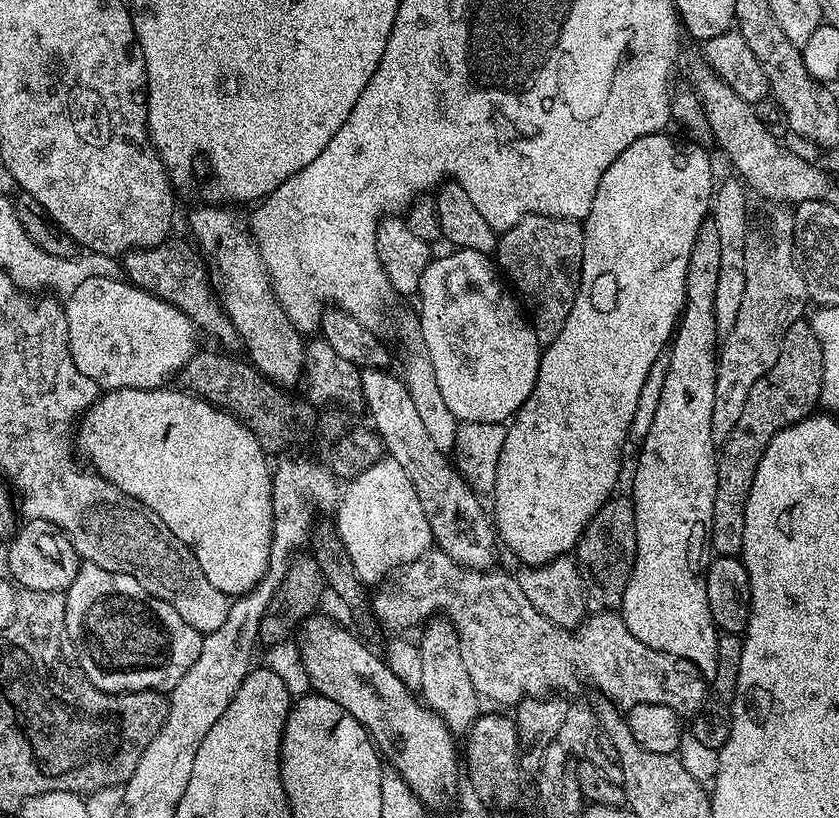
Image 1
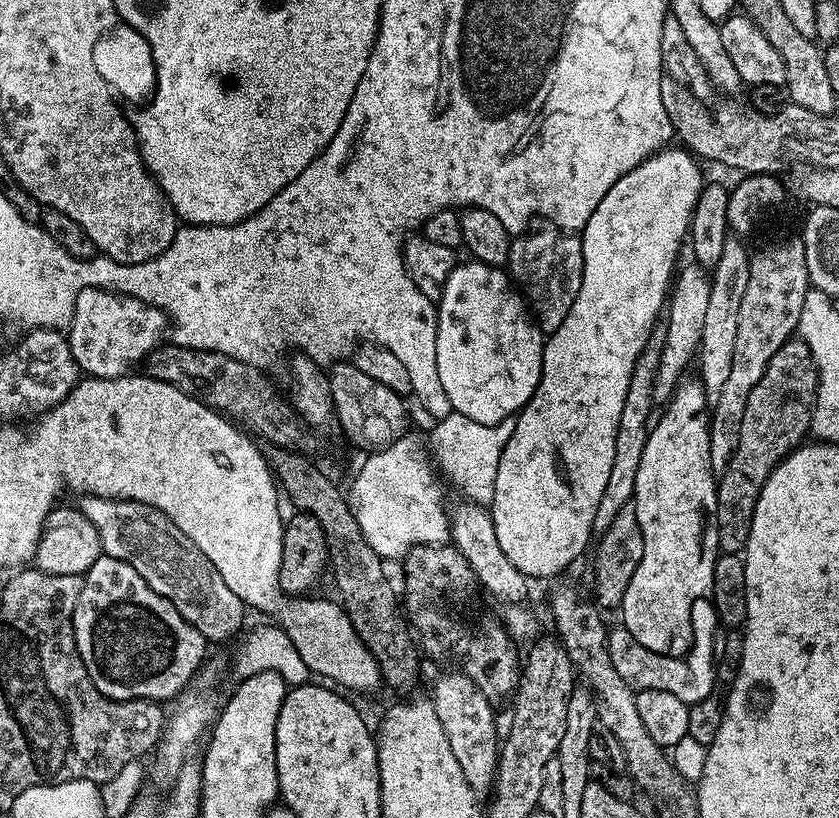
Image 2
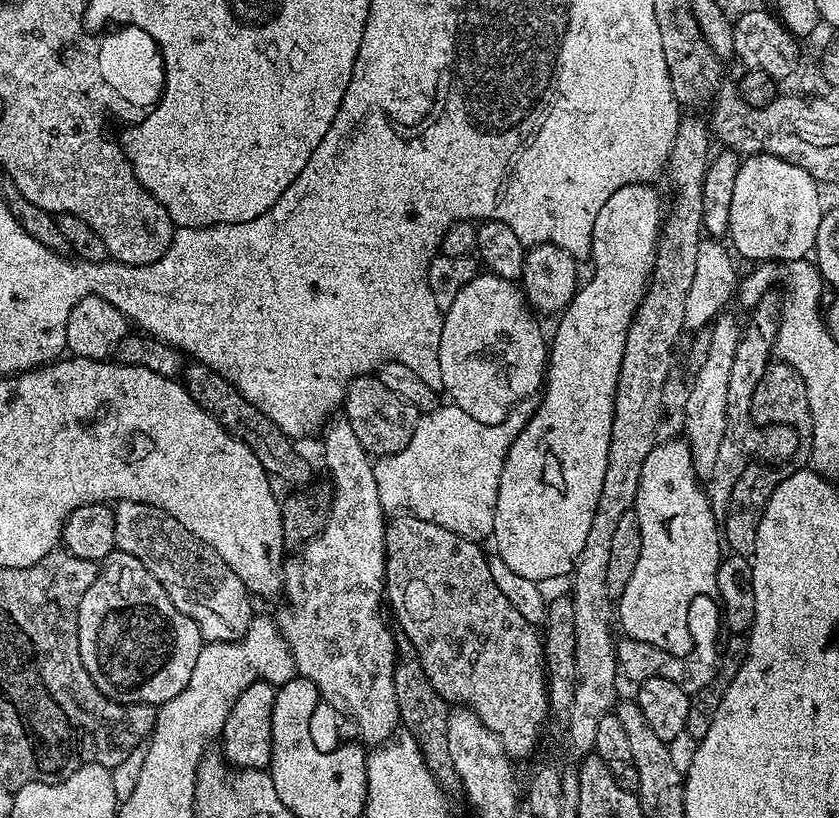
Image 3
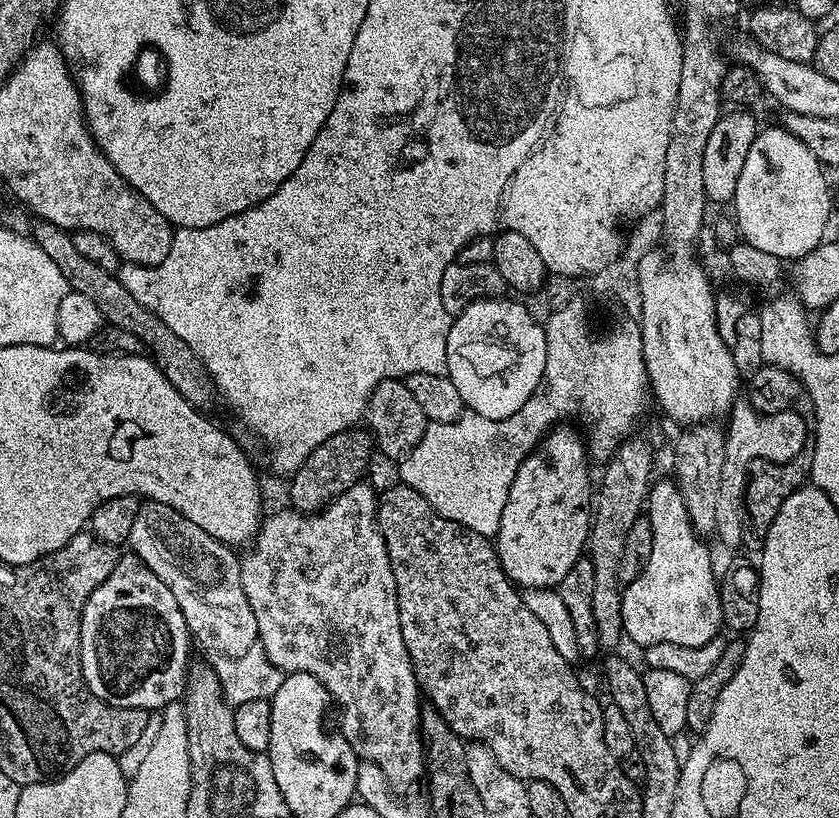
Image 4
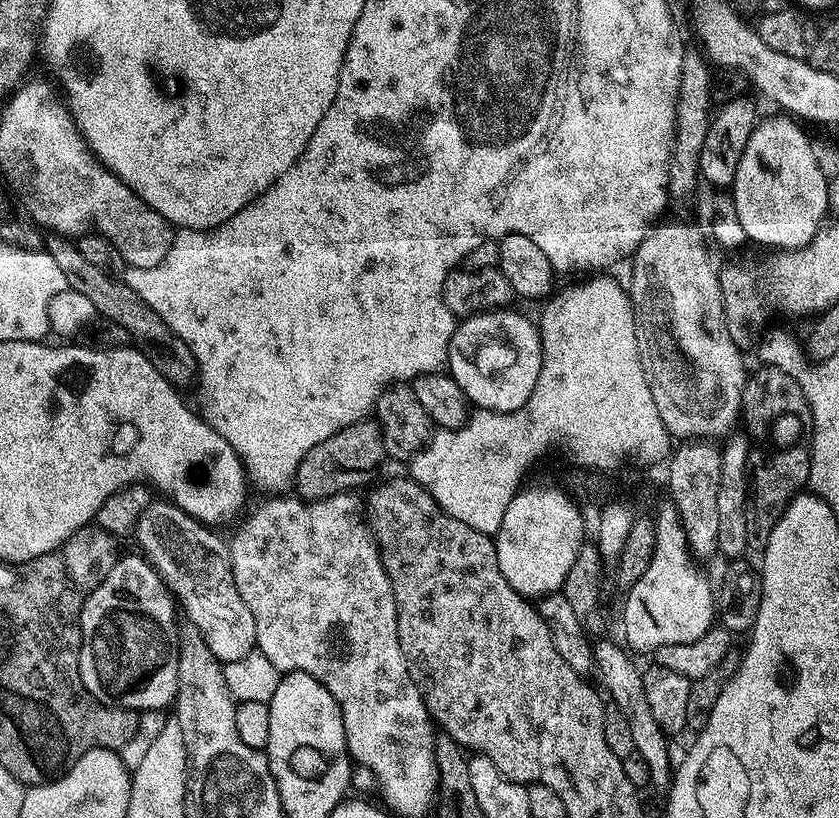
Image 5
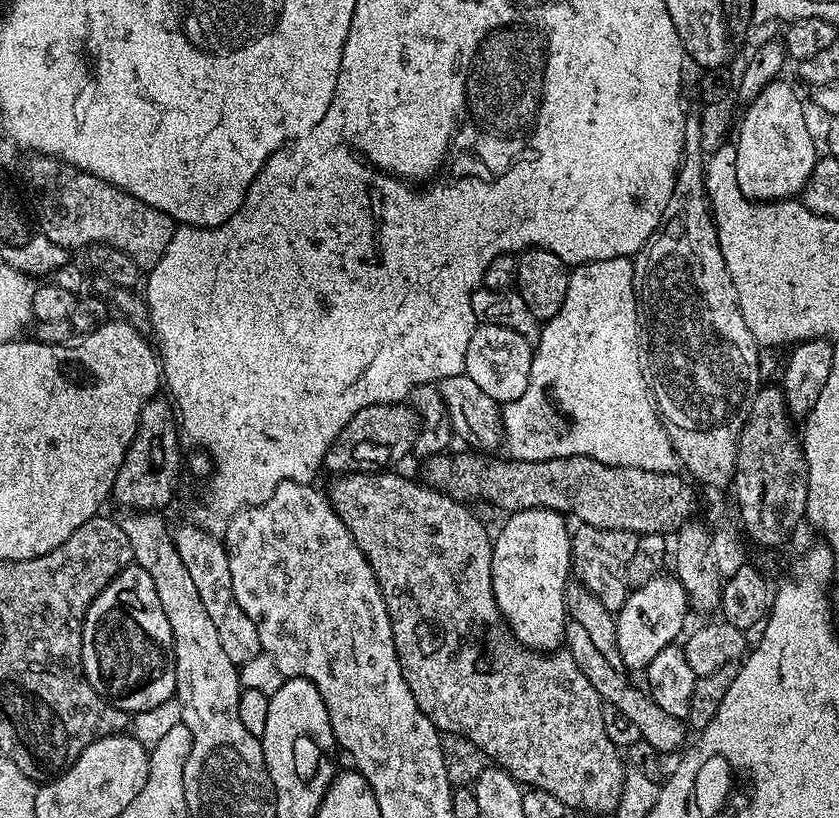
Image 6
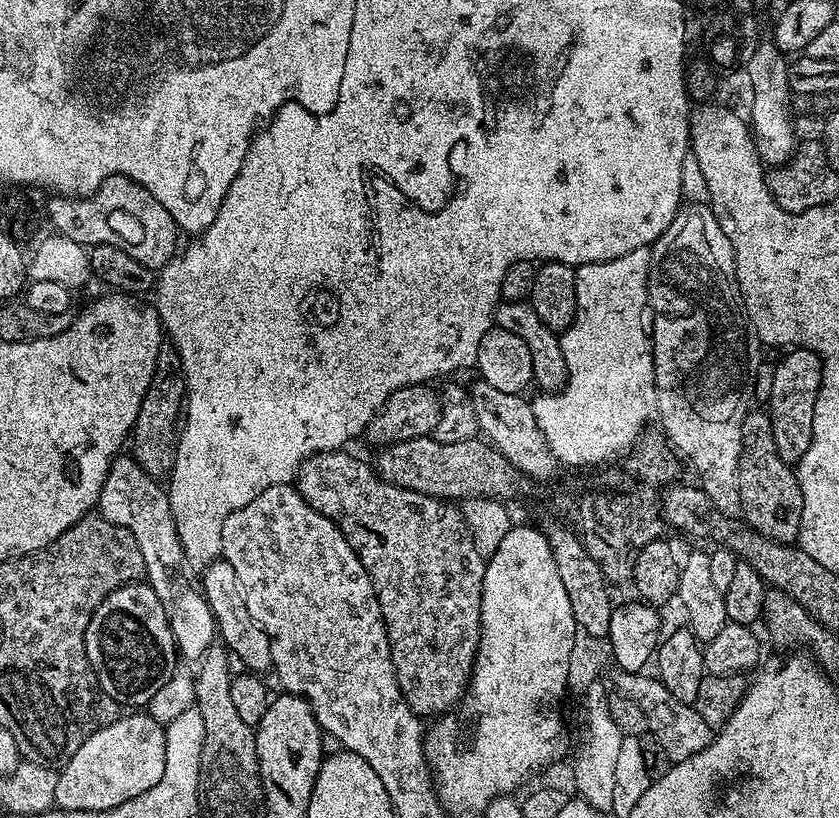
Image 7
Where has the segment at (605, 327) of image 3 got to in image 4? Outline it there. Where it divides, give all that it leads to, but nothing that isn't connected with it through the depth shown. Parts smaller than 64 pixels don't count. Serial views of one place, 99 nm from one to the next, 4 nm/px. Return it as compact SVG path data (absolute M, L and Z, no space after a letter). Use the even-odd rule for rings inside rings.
M556 426L537 444L536 449L518 466L514 482L508 491L508 501L502 510L500 529L496 531L494 543L500 564L508 579L521 589L556 588L570 566L582 559L588 542L588 529L592 527L594 511L594 480L588 477L590 453L586 440L572 428Z

